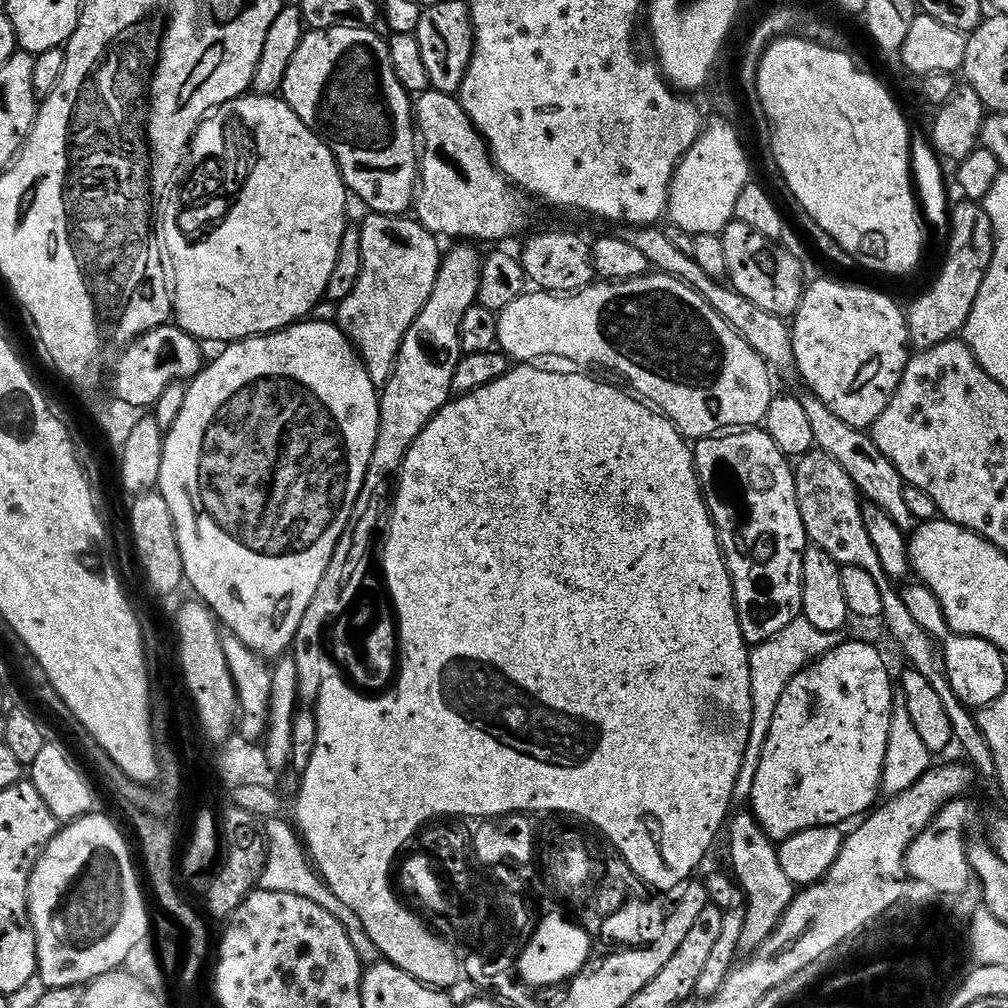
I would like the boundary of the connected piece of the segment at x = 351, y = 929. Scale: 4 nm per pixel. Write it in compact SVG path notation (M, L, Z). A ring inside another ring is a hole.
M269 817L264 824L265 840L268 842L267 860L263 870L260 872L258 882L259 889L274 890L276 893L298 894L299 897L307 898L310 902L315 902L328 910L330 914L342 922L343 928L350 937L350 942L357 951L359 960L366 968L372 967L381 961L381 954L378 946L374 945L374 940L366 931L362 918L347 906L346 902L341 902L338 896L328 888L328 885L321 879L319 873L311 863L307 854L307 849L297 832L297 829L283 817Z

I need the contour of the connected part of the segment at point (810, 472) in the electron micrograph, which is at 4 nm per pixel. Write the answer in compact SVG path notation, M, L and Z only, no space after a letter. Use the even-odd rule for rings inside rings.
M813 450L807 456L799 457L794 471L798 510L802 514L802 522L809 541L815 547L826 550L826 554L830 554L830 558L834 558L837 564L862 566L862 570L874 574L874 582L877 583L878 590L882 595L882 624L885 624L889 634L910 662L909 667L922 674L926 682L929 682L930 686L937 691L938 698L941 699L942 706L945 707L946 714L949 715L953 739L958 746L960 744L968 756L966 757L967 761L979 775L981 773L989 780L995 779L996 763L993 751L990 750L981 728L977 726L975 715L971 709L964 706L954 694L949 676L946 674L942 650L936 640L915 622L914 617L902 602L895 581L884 572L882 561L878 558L877 551L874 550L874 542L870 542L870 534L866 532L862 495L856 488L855 482L850 478L850 474L846 474L846 470L842 470L842 466L838 466L838 462L834 462L834 458L830 458L819 450Z

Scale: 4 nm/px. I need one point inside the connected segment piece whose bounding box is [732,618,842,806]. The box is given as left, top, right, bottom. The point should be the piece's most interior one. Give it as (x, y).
(773, 664)

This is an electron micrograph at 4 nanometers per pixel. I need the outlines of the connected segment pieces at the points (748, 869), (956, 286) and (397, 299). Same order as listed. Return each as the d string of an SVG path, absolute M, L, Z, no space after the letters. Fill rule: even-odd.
M750 810L740 812L727 821L728 856L732 859L731 875L742 889L744 922L740 952L751 954L757 952L764 942L774 934L774 930L782 922L786 910L792 905L798 888L786 878L782 871L782 862L778 862L777 845L762 830L758 818Z
M963 198L957 201L950 208L952 233L948 236L948 257L936 281L906 308L908 338L911 347L916 350L933 348L963 333L978 298L978 290L982 290L982 282L994 258L996 235L990 214L986 214L983 203Z
M368 214L364 224L359 225L359 229L362 238L362 274L358 278L358 286L354 286L354 290L346 299L339 301L338 323L356 345L360 359L364 361L370 374L370 382L374 382L374 386L380 390L392 381L398 354L402 350L402 342L410 326L416 324L418 314L422 314L426 302L430 302L430 294L434 290L434 282L438 278L442 259L441 241L427 232L419 220L409 218L407 215Z

